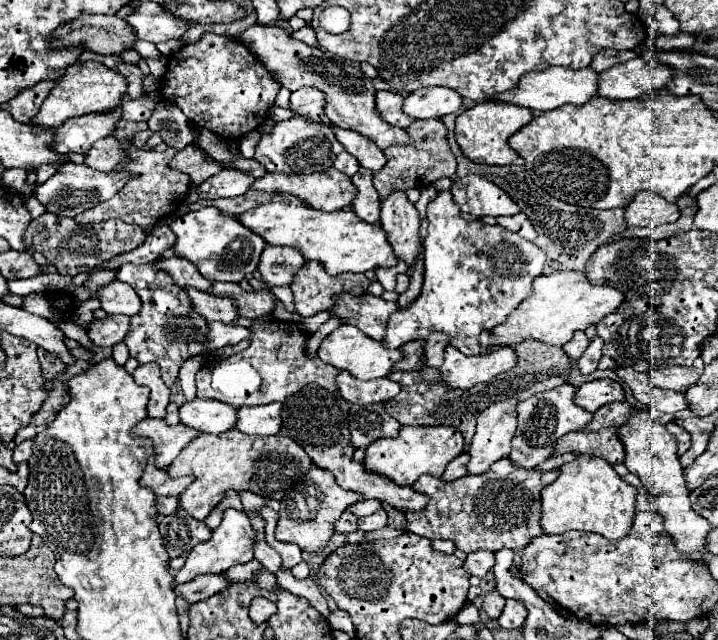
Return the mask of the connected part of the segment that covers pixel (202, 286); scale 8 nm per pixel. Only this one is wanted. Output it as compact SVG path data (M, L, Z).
M174 256L174 258L170 258L170 260L158 260L156 266L158 266L160 270L172 274L174 282L176 282L178 286L182 286L182 288L194 286L194 288L198 288L198 290L208 290L208 288L214 284L214 280L204 278L204 276L200 274L200 270L198 270L196 264L192 264L192 262L186 260L186 258L180 258L180 256Z

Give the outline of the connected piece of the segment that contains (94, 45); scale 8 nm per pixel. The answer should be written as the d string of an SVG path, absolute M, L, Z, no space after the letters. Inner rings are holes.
M84 16L68 22L68 26L60 26L56 34L56 46L74 46L84 44L86 50L98 54L122 54L136 44L136 32L128 26L126 20L118 16Z

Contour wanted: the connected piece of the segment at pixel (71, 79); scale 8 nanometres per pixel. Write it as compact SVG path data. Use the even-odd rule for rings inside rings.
M98 62L72 64L66 68L64 76L56 80L56 86L50 90L48 98L42 102L40 112L32 118L32 124L60 128L68 118L84 116L90 112L108 112L122 100L124 92L126 92L126 78L120 72L108 70L106 66L100 66Z

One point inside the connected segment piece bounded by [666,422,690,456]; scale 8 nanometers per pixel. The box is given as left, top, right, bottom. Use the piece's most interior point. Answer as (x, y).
(682, 437)

